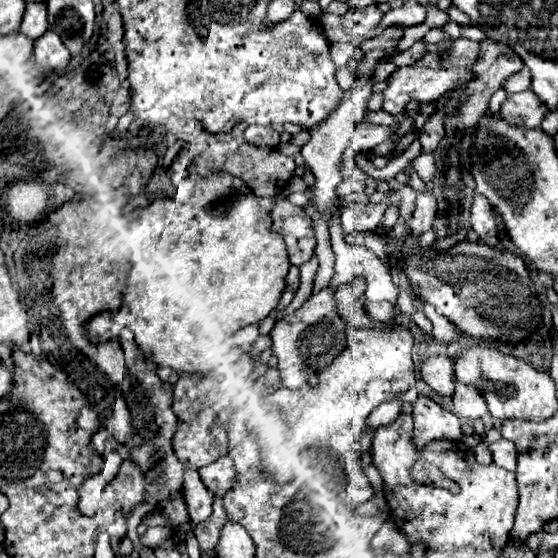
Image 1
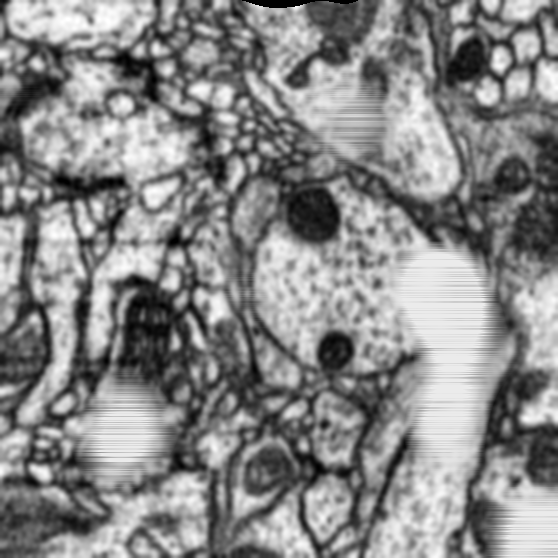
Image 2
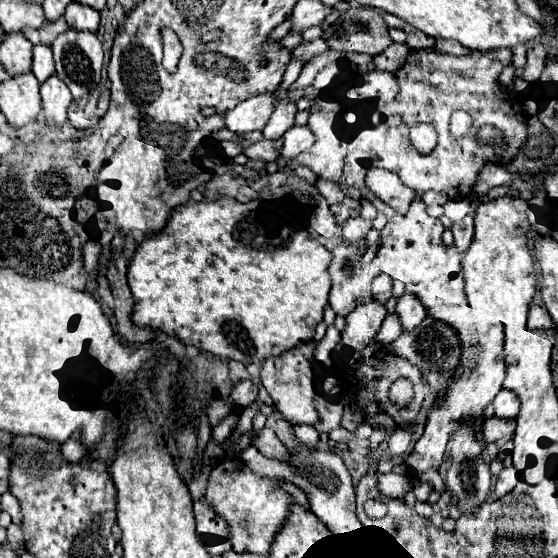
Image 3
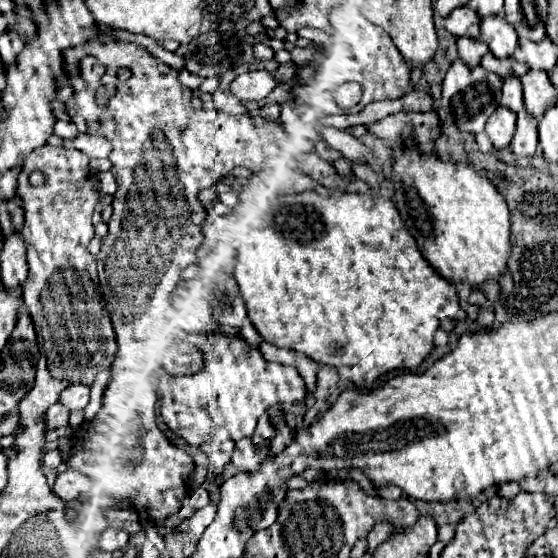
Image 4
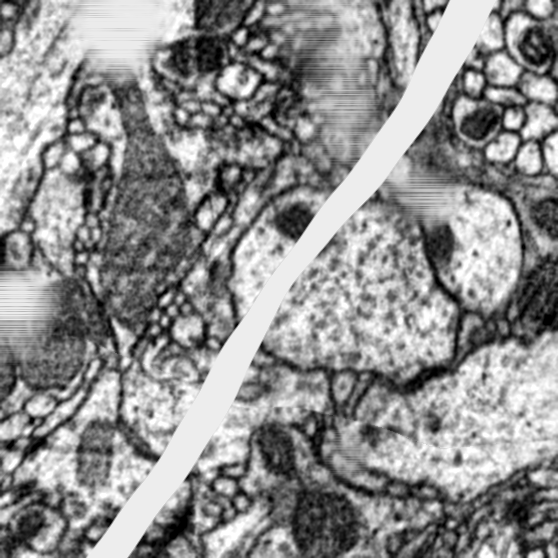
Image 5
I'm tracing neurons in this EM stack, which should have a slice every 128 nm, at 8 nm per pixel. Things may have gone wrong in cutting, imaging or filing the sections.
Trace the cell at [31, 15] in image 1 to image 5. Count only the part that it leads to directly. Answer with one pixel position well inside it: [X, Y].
[513, 119]

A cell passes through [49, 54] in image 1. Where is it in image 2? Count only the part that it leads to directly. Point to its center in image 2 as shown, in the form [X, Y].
[487, 93]

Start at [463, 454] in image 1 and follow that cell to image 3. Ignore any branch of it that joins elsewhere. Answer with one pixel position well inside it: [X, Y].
[515, 553]

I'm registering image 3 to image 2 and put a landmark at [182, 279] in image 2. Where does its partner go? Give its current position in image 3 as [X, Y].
[400, 296]

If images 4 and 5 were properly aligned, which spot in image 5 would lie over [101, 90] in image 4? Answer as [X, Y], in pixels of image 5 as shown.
[88, 98]

